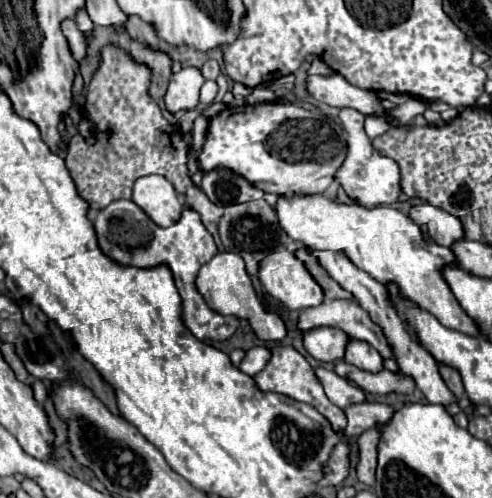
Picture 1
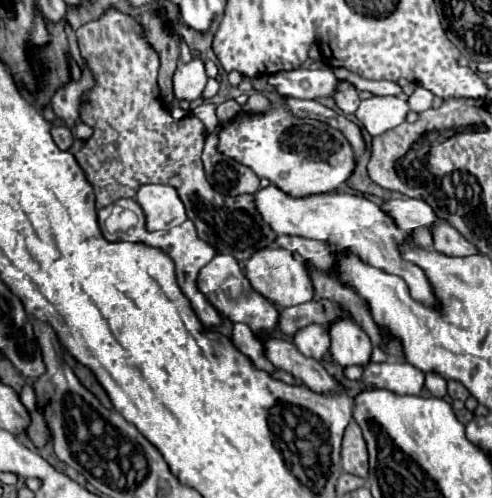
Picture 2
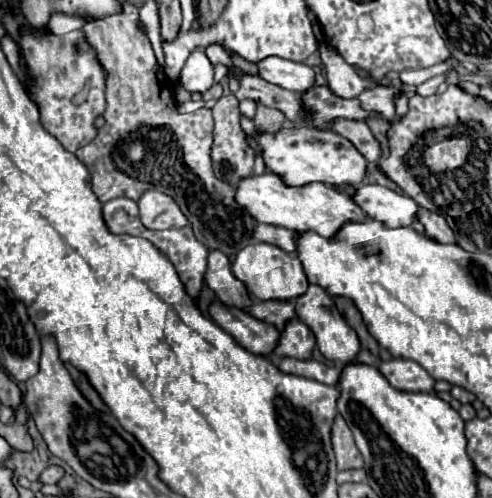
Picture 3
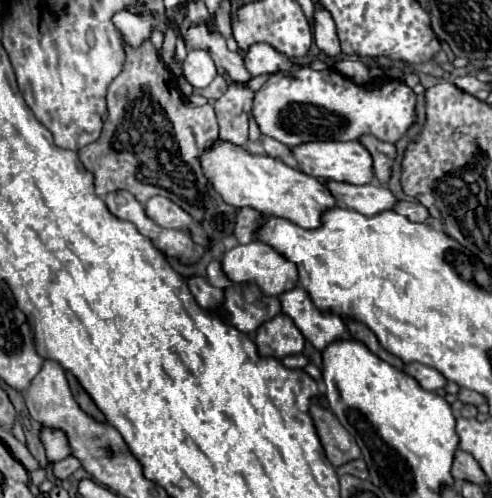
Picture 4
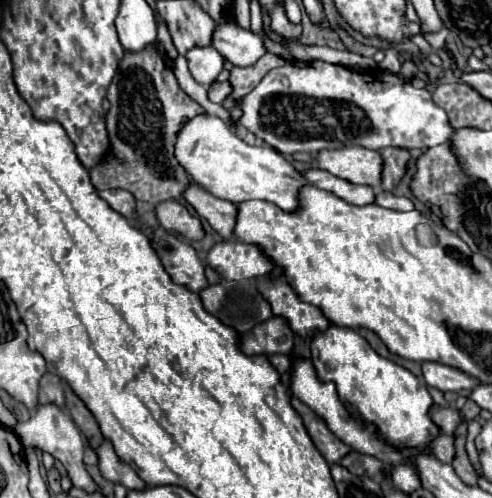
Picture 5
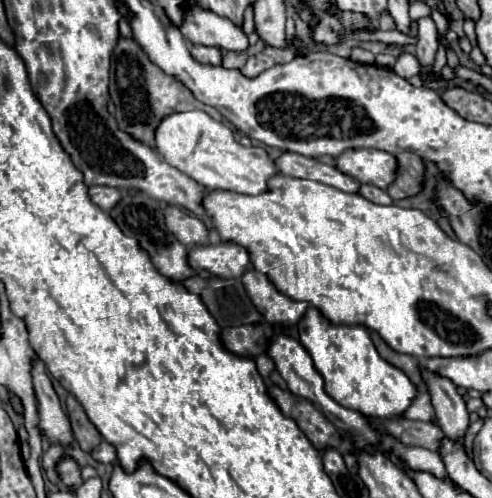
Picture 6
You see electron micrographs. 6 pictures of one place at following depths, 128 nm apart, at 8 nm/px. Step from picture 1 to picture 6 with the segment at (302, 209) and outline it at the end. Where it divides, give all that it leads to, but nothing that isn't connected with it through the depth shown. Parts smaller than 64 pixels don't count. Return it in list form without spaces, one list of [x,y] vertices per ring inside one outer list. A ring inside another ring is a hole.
[[[202,110],[174,112],[160,120],[154,132],[156,152],[174,168],[196,180],[208,190],[230,190],[240,194],[260,194],[268,176],[276,174],[272,158],[260,146],[242,146],[234,140],[232,130],[224,122],[212,120]]]

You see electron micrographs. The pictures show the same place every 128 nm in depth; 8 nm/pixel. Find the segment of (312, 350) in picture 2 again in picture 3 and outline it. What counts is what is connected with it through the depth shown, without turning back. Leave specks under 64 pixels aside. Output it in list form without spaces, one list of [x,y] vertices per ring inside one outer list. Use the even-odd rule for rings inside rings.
[[[292,318],[286,322],[284,330],[280,332],[280,340],[274,348],[274,356],[290,356],[290,358],[306,360],[310,358],[314,346],[316,346],[316,338],[312,336],[312,330],[298,318]]]

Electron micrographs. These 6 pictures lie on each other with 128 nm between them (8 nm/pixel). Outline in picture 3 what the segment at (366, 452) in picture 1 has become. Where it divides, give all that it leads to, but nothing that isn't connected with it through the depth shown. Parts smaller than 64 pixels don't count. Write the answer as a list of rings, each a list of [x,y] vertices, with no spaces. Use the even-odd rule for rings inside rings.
[[[336,416],[332,424],[332,448],[336,454],[338,470],[352,470],[364,466],[360,450],[356,448],[352,440],[352,432],[348,432],[348,426],[344,424],[342,416]]]

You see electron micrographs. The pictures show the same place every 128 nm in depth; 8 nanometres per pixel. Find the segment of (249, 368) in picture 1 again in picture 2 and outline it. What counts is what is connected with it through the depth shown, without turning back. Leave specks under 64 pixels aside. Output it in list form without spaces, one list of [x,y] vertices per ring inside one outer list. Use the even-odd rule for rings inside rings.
[[[234,324],[232,342],[234,342],[236,348],[238,348],[240,352],[244,352],[258,368],[264,368],[268,374],[276,372],[276,368],[274,368],[272,364],[268,364],[268,360],[264,360],[260,342],[258,342],[258,338],[254,336],[254,332],[252,332],[246,324]]]

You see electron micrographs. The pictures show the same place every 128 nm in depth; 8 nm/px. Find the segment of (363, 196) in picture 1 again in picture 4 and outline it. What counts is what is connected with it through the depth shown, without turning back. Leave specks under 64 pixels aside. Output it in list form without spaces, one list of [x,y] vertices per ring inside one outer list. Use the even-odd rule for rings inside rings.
[[[314,4],[314,40],[322,52],[326,52],[330,58],[338,58],[340,54],[340,42],[336,36],[336,24],[328,10],[322,4]]]

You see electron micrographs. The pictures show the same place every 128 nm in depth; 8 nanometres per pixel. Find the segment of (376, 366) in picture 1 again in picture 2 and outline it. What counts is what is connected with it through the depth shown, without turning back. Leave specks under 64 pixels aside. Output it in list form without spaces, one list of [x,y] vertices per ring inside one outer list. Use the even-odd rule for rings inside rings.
[[[338,318],[328,324],[330,334],[330,356],[340,366],[350,364],[368,364],[372,354],[372,342],[364,336],[362,328],[356,328],[352,320]]]

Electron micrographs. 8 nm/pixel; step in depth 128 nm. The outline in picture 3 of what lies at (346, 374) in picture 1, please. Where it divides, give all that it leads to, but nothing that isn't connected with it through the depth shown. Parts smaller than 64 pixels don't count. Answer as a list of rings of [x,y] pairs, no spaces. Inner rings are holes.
[[[390,360],[378,364],[380,372],[388,376],[388,382],[394,388],[406,392],[432,392],[436,380],[416,362],[412,360]]]

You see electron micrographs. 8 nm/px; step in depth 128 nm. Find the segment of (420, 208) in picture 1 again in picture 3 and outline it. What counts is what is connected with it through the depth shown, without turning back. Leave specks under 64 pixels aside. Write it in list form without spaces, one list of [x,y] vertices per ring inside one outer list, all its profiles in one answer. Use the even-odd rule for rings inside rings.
[[[362,184],[356,188],[352,200],[372,220],[380,220],[390,228],[412,226],[416,222],[416,202],[410,196],[396,194],[380,184]]]

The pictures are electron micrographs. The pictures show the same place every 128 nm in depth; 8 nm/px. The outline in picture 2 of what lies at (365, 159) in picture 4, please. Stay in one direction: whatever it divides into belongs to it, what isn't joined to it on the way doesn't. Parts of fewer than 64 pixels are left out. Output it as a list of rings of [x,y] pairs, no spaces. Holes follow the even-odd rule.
[[[284,106],[266,114],[238,114],[220,132],[220,152],[250,166],[258,178],[268,178],[290,196],[332,192],[352,176],[356,166],[352,146],[340,130],[318,120],[294,118]]]

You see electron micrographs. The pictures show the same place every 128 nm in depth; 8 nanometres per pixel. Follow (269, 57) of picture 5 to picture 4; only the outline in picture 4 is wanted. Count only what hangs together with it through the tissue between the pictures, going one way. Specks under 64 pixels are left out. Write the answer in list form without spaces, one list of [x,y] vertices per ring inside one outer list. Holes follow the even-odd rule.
[[[268,74],[252,76],[246,84],[230,82],[224,96],[214,102],[222,140],[232,140],[240,146],[248,144],[248,114],[252,108],[252,96],[266,80]]]

